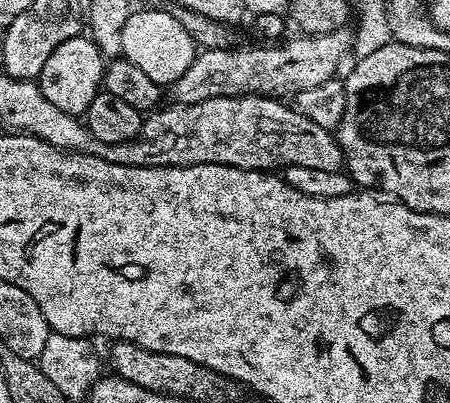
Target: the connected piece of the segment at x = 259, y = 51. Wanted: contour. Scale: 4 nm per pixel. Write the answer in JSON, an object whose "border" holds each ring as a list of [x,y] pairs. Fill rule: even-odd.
{"border":[[[343,27],[331,34],[301,34],[294,37],[276,43],[279,44],[277,46],[247,48],[241,51],[230,47],[202,49],[184,74],[170,85],[172,101],[194,104],[206,101],[207,98],[223,96],[258,94],[280,100],[296,96],[308,87],[319,86],[320,83],[336,77],[343,58],[348,57],[352,51],[354,33],[348,27]]]}

